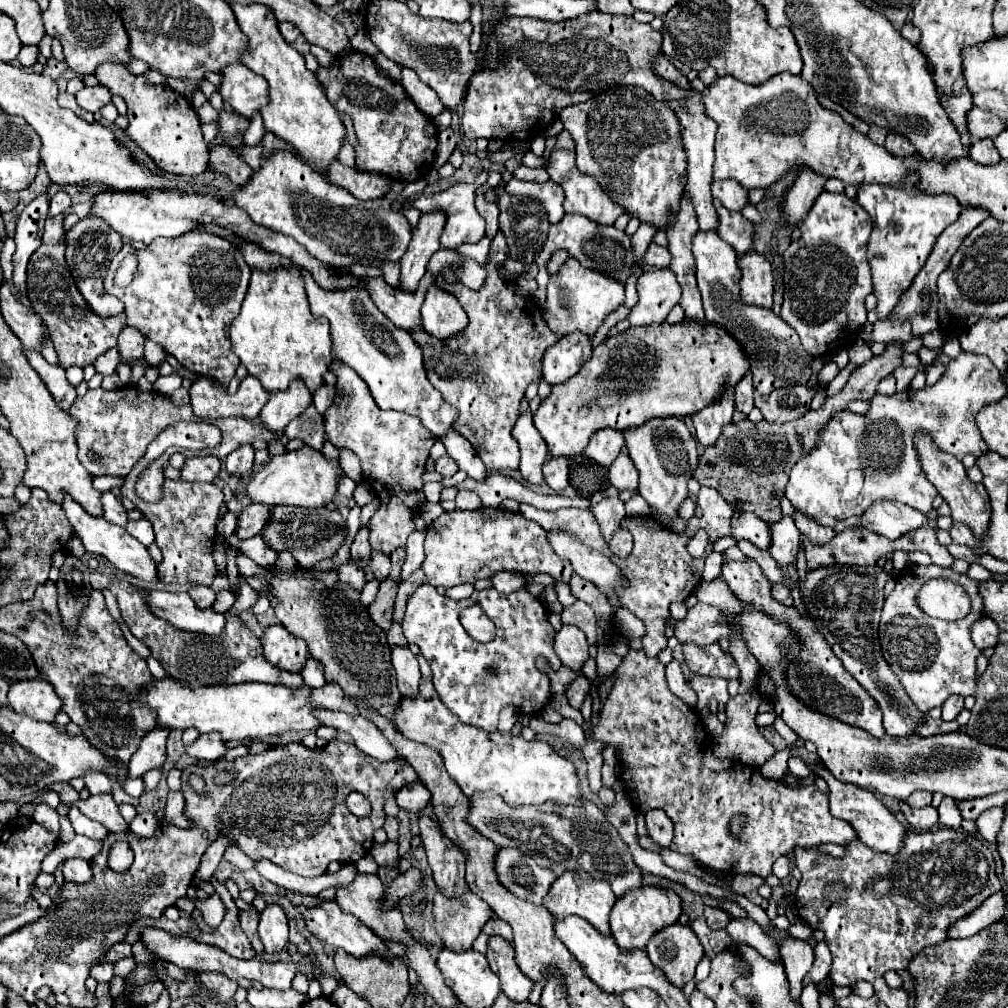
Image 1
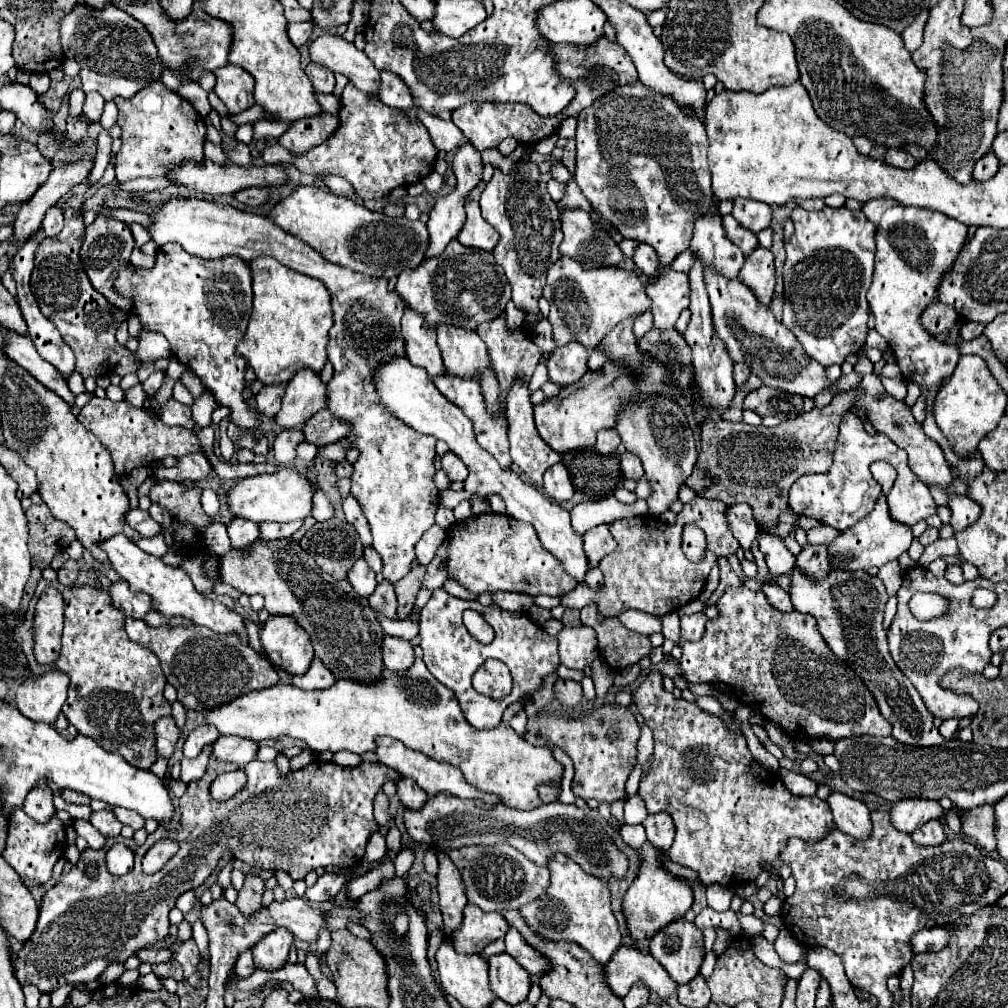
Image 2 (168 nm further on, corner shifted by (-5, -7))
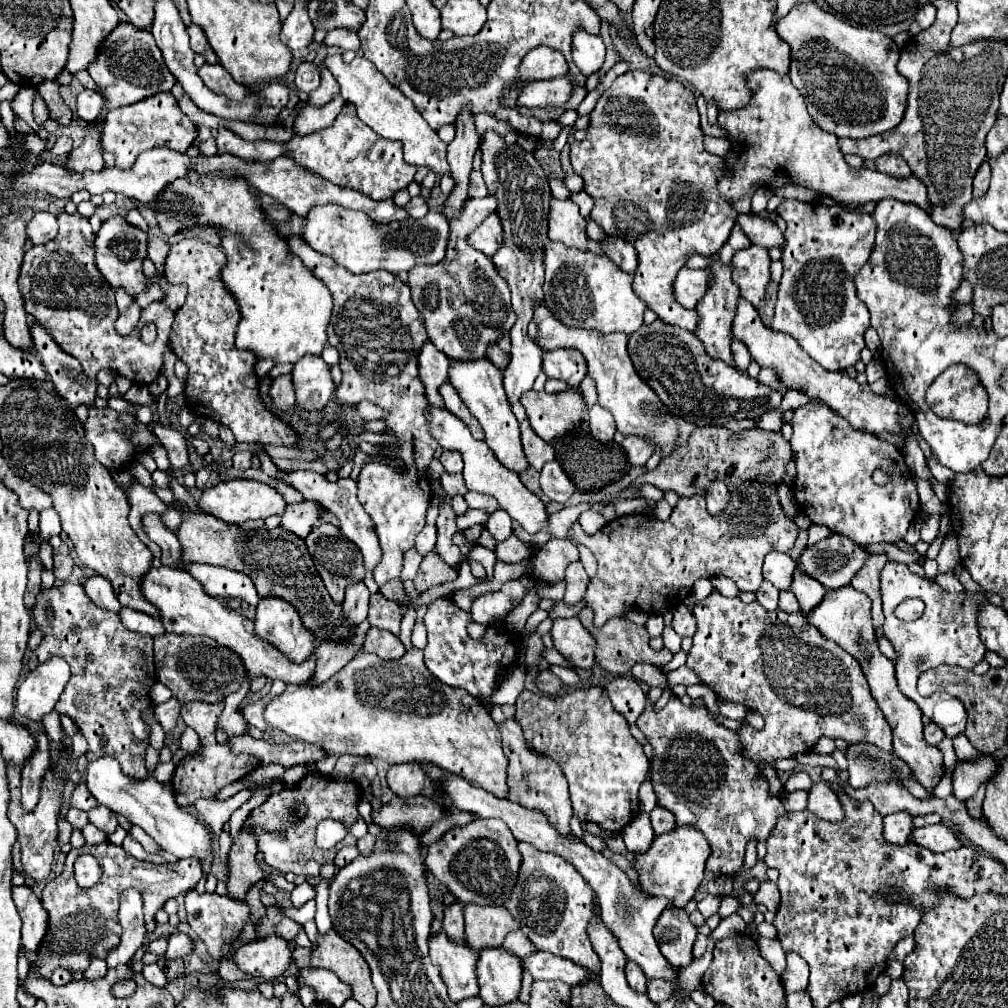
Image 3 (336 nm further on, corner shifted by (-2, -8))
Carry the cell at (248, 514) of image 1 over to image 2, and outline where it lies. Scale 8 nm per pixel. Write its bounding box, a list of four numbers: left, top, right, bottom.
[260,521,302,541]

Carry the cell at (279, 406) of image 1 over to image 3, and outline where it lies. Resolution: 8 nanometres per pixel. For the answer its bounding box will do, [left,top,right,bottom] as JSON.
[293,356,335,410]

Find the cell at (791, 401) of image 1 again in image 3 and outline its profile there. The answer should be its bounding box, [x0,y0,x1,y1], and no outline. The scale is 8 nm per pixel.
[627,320,783,426]

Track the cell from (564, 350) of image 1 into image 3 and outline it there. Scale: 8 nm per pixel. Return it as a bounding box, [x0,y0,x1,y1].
[543,350,587,386]

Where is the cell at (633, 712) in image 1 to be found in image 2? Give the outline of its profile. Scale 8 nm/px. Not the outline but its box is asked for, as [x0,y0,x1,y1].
[632,671,836,887]

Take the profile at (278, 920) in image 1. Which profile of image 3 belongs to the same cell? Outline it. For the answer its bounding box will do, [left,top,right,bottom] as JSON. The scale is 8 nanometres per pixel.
[233,936,291,982]

